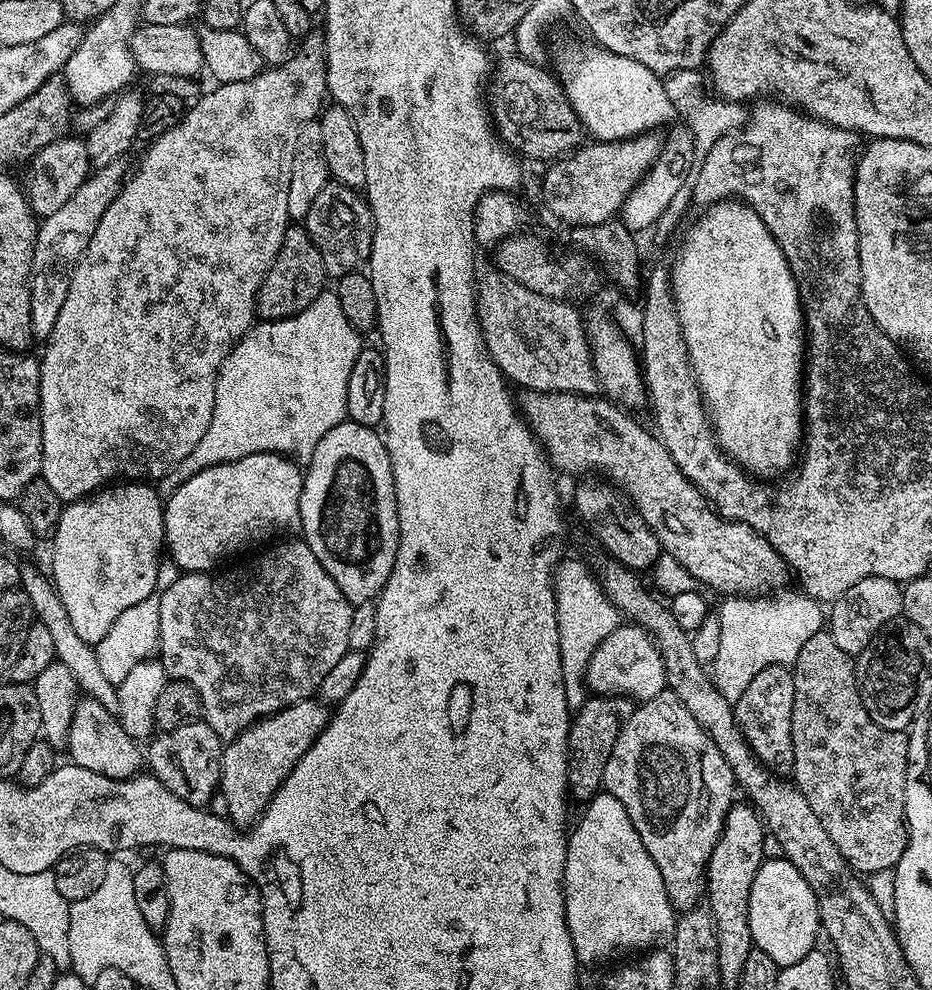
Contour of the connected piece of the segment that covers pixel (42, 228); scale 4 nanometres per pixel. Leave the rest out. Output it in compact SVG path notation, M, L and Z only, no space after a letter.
M117 158L97 167L82 182L82 186L74 190L70 202L62 205L62 210L54 210L54 214L39 221L34 242L32 275L28 277L32 335L37 341L47 341L48 335L54 330L54 322L58 322L62 302L66 302L66 290L70 290L72 271L76 269L76 263L86 250L102 214L106 212L106 206L110 206L125 182L126 168L124 172L123 163L123 159Z

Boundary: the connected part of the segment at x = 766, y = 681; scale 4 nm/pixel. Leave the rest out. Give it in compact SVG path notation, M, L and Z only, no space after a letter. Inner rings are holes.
M783 664L766 666L766 670L754 674L750 686L742 690L742 698L734 702L734 707L738 726L754 755L772 772L791 773L794 762L794 678L791 667Z

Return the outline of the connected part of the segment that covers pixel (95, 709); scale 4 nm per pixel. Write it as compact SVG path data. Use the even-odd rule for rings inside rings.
M81 698L76 703L74 718L70 722L66 752L67 755L72 755L69 756L71 763L115 780L128 780L131 776L137 775L146 764L146 756L141 745L132 740L130 734L126 734L126 730L122 730L116 714L110 713L101 702L91 698Z

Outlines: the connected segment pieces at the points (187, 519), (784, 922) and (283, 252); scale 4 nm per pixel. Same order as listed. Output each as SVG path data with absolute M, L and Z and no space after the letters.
M255 452L246 454L246 458L238 458L230 462L215 464L209 468L204 468L201 472L196 472L190 478L186 478L178 487L171 489L164 500L164 542L166 552L170 555L171 563L175 564L181 573L185 572L212 572L215 564L219 560L224 560L227 556L232 556L235 552L240 552L243 548L248 548L251 544L260 544L267 536L272 536L275 532L288 532L300 528L300 499L302 498L302 486L304 485L304 472L297 461L279 456L277 452Z
M783 858L765 859L758 870L748 899L748 917L754 948L768 954L780 968L802 962L817 947L816 935L819 937L822 932L814 890L810 890L796 867Z
M289 227L288 233L284 235L284 245L280 247L280 253L270 266L256 295L257 317L261 321L266 321L285 320L297 316L310 306L310 302L314 302L326 291L324 280L326 281L326 273L318 246L314 246L310 234L304 227Z

